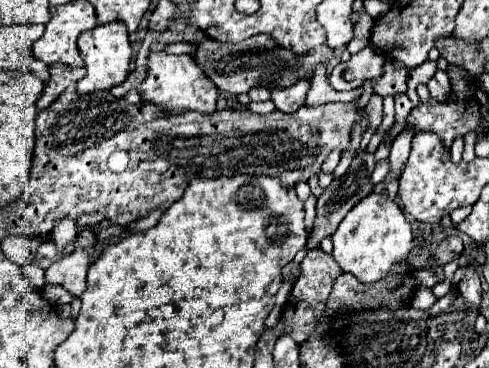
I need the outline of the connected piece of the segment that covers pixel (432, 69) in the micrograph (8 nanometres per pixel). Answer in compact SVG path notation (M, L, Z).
M426 60L424 64L420 64L418 68L410 70L407 77L408 98L414 106L420 106L420 98L416 92L418 84L427 84L438 70L436 60Z

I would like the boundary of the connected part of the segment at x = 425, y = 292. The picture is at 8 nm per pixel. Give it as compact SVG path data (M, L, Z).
M419 288L414 298L412 299L411 306L416 309L427 310L430 308L435 302L437 298L434 296L430 288Z

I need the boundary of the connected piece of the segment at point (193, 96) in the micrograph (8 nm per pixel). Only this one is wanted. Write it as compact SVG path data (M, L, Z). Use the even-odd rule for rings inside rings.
M150 52L148 76L138 90L144 102L152 102L170 112L196 110L196 112L210 114L216 110L218 88L216 84L212 84L212 80L208 80L208 76L202 72L202 68L194 62L192 56L172 56L166 52Z

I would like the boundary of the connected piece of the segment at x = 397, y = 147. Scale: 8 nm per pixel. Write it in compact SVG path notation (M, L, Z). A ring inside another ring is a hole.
M412 128L404 130L392 144L392 150L390 150L390 172L402 172L404 170L404 164L408 160L408 154L410 154L410 144L412 144L412 138L414 138L414 132Z

